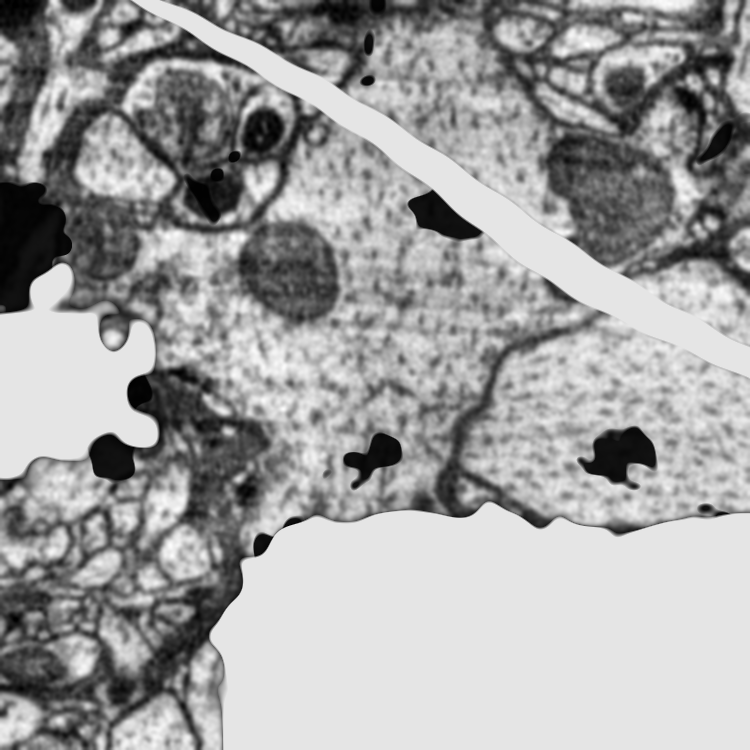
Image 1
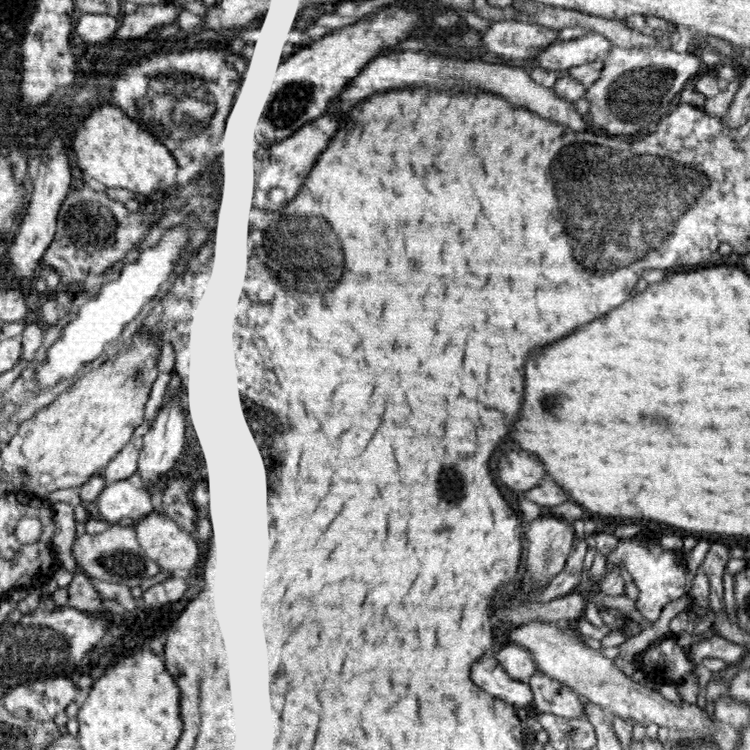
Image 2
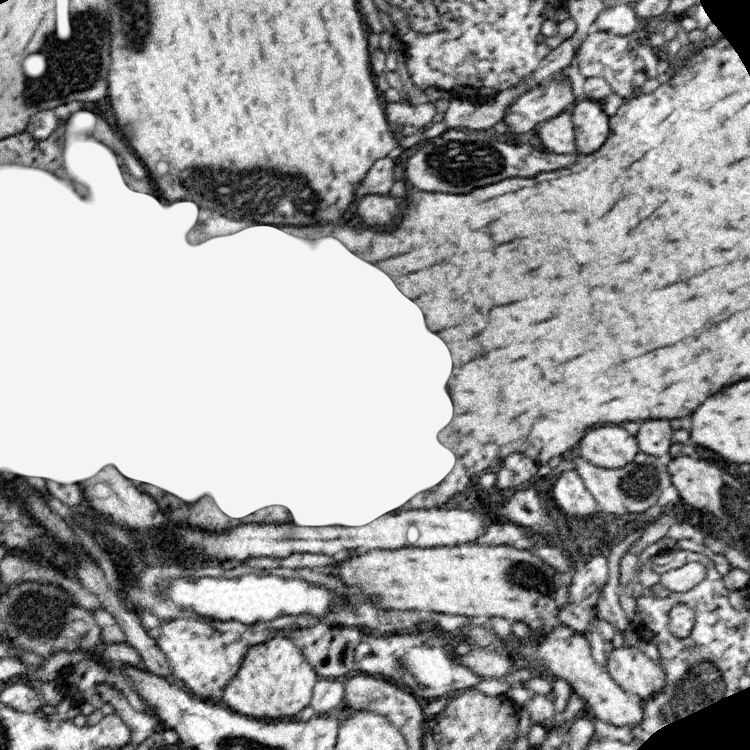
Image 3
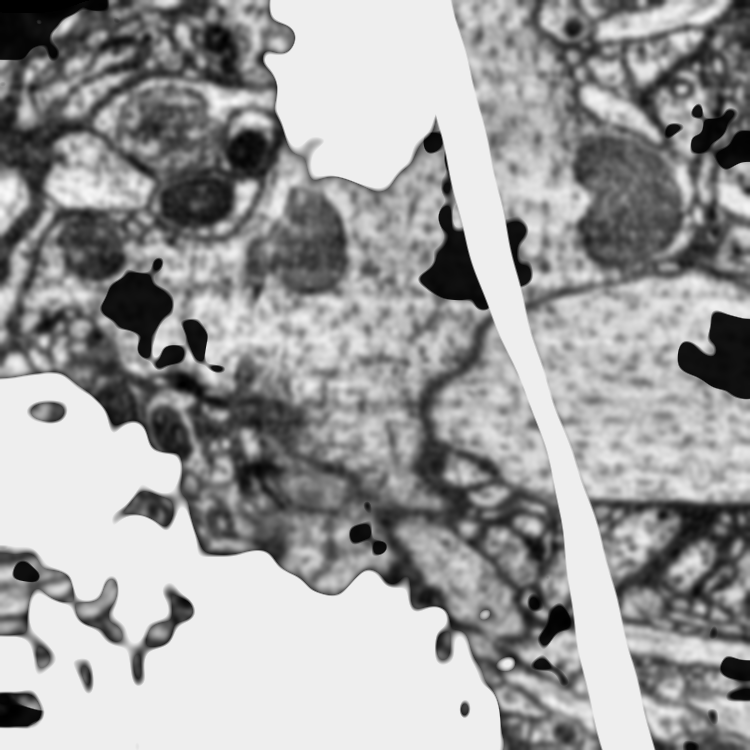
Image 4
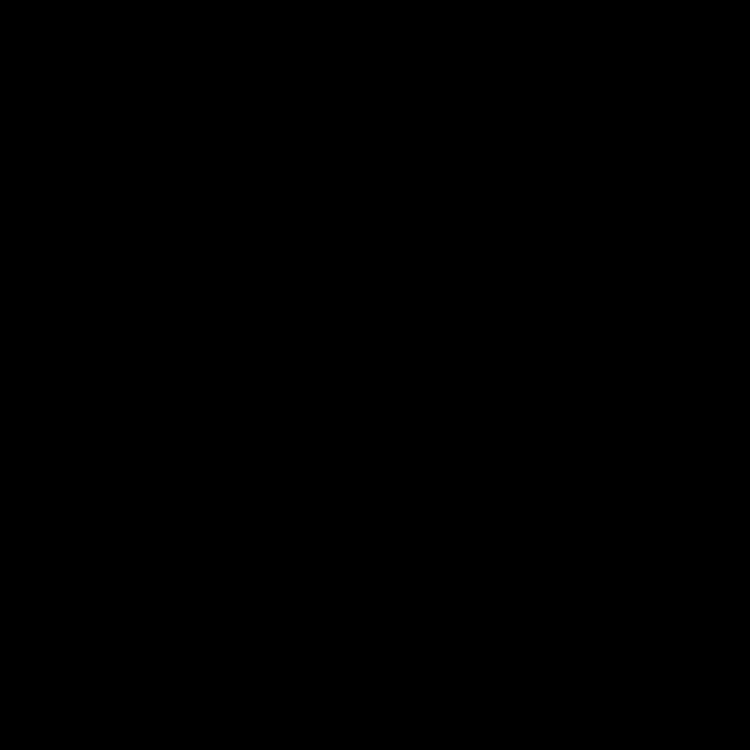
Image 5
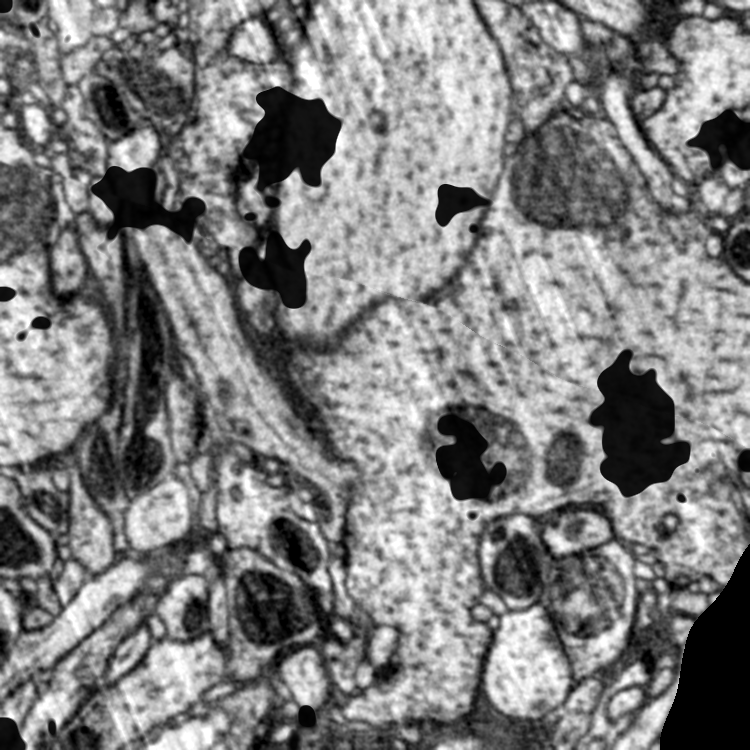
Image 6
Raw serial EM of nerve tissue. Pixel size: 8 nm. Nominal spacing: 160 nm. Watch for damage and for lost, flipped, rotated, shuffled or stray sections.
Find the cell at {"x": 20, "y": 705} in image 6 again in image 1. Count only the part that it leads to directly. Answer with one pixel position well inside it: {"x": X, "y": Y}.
{"x": 68, "y": 660}

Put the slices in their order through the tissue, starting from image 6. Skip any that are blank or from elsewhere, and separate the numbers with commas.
6, 4, 1, 2, 3

